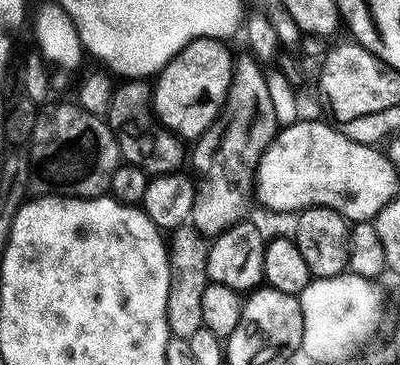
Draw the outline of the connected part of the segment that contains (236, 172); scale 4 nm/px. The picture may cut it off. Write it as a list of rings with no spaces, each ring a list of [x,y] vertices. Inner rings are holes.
[[[250,52],[234,58],[235,70],[229,83],[229,95],[223,109],[211,126],[194,142],[189,165],[195,168],[195,198],[190,224],[207,239],[214,239],[229,227],[244,220],[255,197],[255,172],[261,155],[279,132],[281,126],[269,96],[267,73]],[[263,69],[263,70],[262,70]]]

